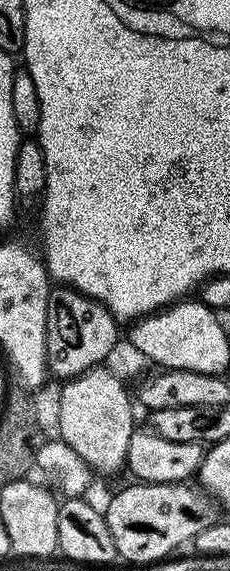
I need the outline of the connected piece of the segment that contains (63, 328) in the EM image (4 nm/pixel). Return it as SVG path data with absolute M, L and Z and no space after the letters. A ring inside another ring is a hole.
M68 286L52 289L47 310L47 358L50 373L61 382L104 365L117 344L119 321L98 300Z

